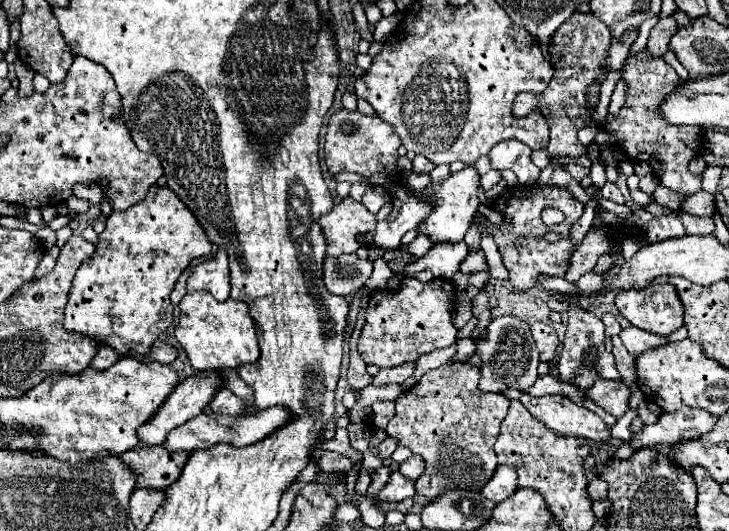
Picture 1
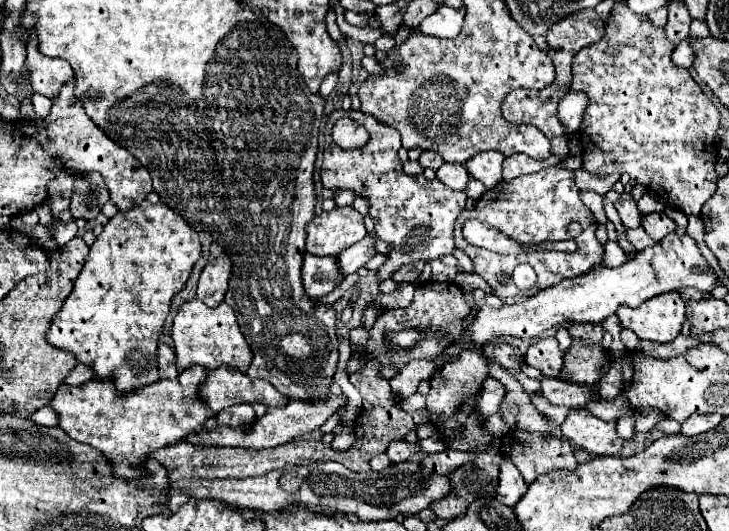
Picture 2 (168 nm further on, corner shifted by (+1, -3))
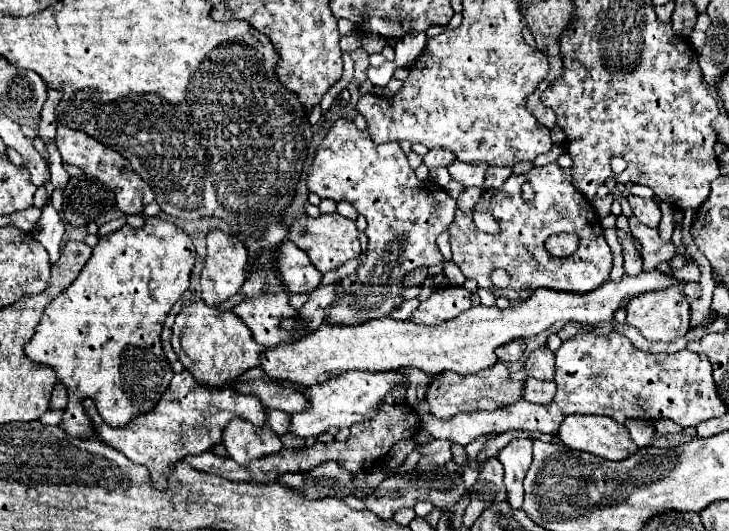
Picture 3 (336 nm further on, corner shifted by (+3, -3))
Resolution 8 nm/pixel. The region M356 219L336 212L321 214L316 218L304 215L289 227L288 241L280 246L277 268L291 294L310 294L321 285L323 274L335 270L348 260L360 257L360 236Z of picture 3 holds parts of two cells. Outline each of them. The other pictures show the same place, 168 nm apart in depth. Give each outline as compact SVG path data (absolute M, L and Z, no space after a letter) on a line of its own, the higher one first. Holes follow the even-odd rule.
M336 211L331 214L321 214L316 218L304 215L293 221L289 227L288 241L296 244L300 250L305 252L309 261L312 261L312 265L323 275L339 268L348 260L362 255L360 241L358 241L360 234L356 219L344 217Z
M287 241L277 254L277 268L291 294L310 294L321 285L323 275L305 252L296 244Z

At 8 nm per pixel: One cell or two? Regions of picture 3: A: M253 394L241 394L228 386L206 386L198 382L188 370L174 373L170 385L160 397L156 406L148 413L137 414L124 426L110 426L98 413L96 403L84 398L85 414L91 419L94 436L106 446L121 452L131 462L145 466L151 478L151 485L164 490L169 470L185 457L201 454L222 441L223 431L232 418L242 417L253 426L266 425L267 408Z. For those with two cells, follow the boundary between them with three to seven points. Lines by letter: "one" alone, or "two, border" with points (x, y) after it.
A: one

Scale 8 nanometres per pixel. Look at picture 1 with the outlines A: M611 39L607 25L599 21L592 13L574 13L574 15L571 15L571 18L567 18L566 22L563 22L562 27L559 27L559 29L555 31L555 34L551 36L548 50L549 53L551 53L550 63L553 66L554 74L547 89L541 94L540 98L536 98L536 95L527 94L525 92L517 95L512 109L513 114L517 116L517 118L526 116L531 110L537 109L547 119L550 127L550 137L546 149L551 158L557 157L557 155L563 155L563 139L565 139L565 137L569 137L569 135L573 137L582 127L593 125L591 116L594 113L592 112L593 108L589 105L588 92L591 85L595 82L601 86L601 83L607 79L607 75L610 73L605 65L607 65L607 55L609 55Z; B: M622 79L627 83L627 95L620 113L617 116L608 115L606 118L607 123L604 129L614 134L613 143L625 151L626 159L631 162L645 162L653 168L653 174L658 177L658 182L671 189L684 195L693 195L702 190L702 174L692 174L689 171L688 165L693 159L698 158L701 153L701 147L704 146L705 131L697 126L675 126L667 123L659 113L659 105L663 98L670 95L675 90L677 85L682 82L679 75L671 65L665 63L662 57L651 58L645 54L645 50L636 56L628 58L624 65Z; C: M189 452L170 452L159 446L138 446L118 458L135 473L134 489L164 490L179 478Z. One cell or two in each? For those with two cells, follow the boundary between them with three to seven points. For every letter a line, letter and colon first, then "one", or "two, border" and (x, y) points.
A: one
B: one
C: one

